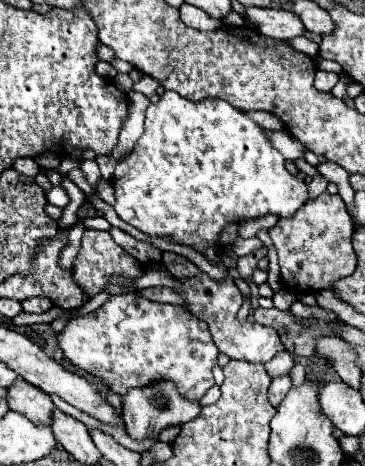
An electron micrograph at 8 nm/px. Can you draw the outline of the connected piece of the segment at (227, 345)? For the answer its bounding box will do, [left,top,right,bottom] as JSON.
[175,274,285,362]

